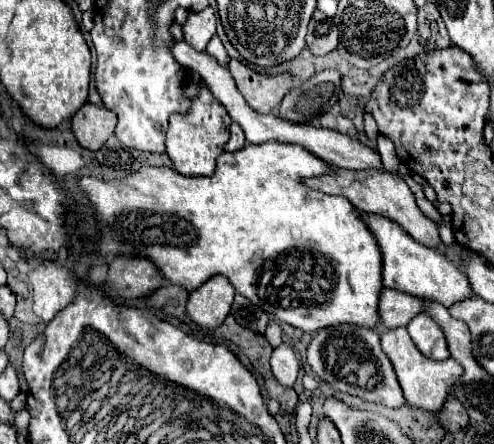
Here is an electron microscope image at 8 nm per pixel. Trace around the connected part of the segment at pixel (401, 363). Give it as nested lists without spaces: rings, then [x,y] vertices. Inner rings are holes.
[[[395,328],[395,330],[383,330],[381,332],[381,346],[385,348],[385,354],[389,360],[393,360],[393,368],[397,372],[397,380],[405,392],[405,398],[411,406],[423,408],[429,412],[441,412],[445,406],[447,396],[451,394],[455,382],[463,374],[463,368],[453,358],[447,358],[443,362],[435,362],[425,358],[413,344],[411,336],[407,334],[407,328]]]

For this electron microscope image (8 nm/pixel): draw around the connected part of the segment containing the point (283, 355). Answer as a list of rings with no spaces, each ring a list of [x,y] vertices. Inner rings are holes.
[[[281,344],[277,350],[273,350],[271,356],[271,370],[279,384],[293,386],[295,378],[299,374],[299,360],[289,344]]]

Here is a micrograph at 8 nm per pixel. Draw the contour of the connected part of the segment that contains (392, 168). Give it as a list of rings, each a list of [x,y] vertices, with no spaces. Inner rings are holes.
[[[383,134],[377,136],[377,152],[381,154],[383,170],[385,170],[385,172],[391,172],[391,174],[397,174],[401,160],[399,160],[399,156],[397,156],[397,152],[395,152],[395,146],[393,146],[393,144],[389,142],[389,138],[383,136]]]

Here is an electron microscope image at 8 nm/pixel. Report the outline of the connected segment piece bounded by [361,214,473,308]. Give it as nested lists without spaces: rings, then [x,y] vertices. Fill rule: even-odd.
[[[361,214],[361,216],[365,218],[367,226],[375,232],[375,238],[383,250],[383,284],[387,288],[423,296],[427,300],[443,304],[445,308],[473,296],[465,272],[455,264],[451,264],[441,250],[433,252],[433,248],[421,248],[421,244],[409,240],[409,234],[401,232],[401,228],[397,228],[397,224],[393,224],[391,220],[385,220],[381,216],[371,216],[371,214]]]

